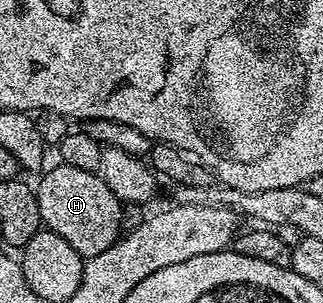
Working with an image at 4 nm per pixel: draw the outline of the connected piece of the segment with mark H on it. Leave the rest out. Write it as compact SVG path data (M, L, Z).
M56 163L50 169L39 178L40 185L35 186L43 228L62 235L62 239L66 239L66 243L70 243L70 247L74 247L82 258L102 255L102 251L106 251L106 247L113 245L121 236L122 202L100 173L81 171L63 163Z

